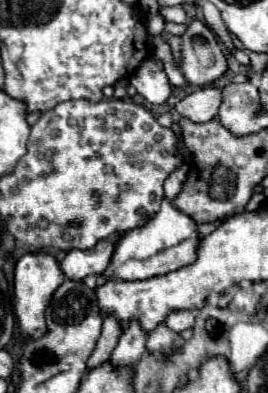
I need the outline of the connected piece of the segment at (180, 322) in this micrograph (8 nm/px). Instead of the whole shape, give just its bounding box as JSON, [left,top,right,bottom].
[166,310,194,332]

